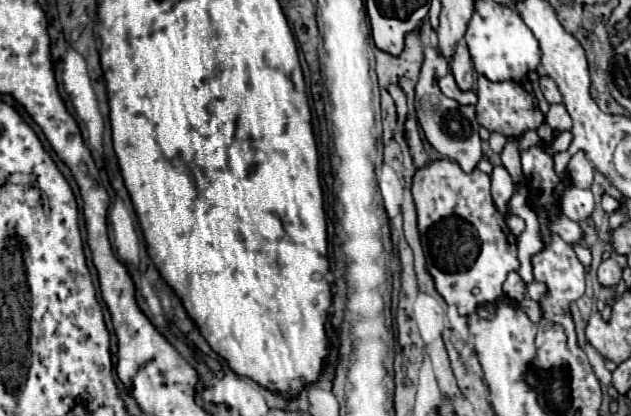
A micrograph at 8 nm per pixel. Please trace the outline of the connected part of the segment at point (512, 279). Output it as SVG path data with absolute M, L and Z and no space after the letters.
M510 272L508 278L506 278L506 282L504 282L504 296L510 298L512 302L522 302L524 294L526 294L524 282L520 280L518 272Z

